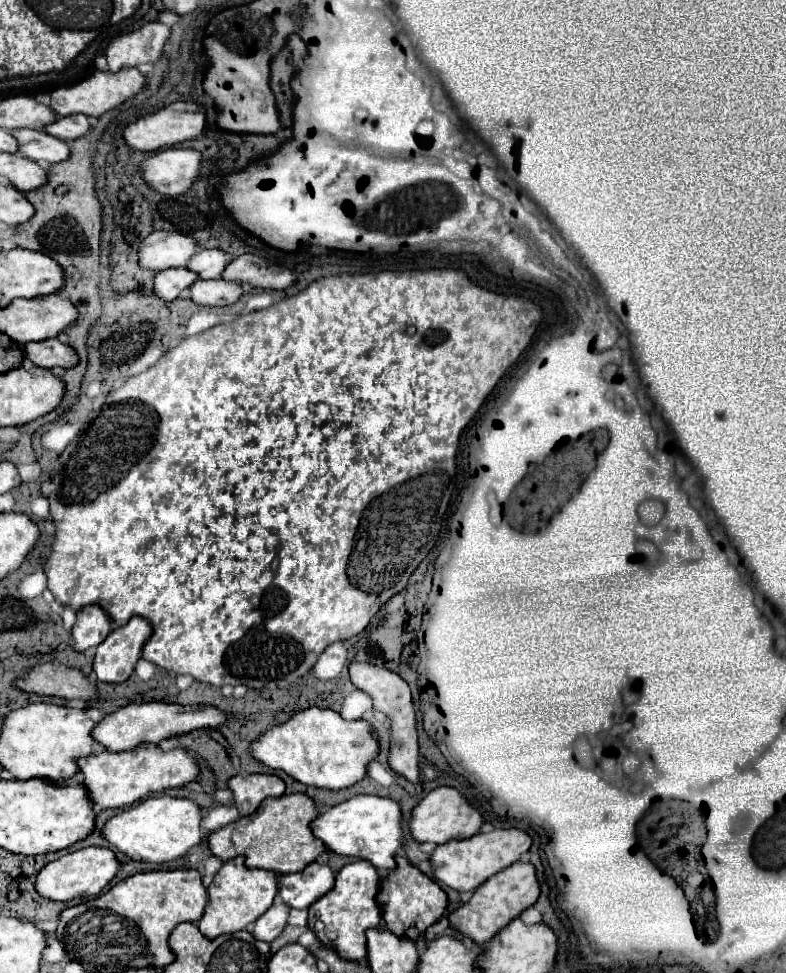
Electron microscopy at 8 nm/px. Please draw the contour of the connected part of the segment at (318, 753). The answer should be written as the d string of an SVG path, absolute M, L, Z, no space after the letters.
M308 708L298 712L286 724L268 730L258 738L258 744L252 746L254 758L266 766L284 770L302 784L330 790L350 788L358 780L364 780L368 764L378 758L378 752L378 736L370 722L348 722L338 712L326 708Z

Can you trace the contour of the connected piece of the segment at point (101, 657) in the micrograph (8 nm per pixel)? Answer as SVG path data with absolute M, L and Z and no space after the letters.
M132 616L128 624L114 628L96 648L94 672L102 682L124 682L142 658L142 648L152 634L152 624L140 616Z

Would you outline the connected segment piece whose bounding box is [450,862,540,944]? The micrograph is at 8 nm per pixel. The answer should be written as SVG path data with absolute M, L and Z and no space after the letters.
M514 862L512 866L504 868L496 876L488 878L472 896L472 900L460 906L456 912L450 914L450 922L456 930L470 936L476 944L490 942L494 932L500 932L510 920L518 918L526 908L534 906L540 896L540 882L536 878L536 870L530 862Z

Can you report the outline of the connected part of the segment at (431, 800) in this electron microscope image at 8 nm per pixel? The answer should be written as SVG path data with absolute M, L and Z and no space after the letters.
M440 786L436 790L432 790L424 800L418 802L418 806L412 812L410 828L412 828L412 836L418 842L442 844L442 842L448 842L448 840L470 838L470 836L480 832L482 824L484 824L482 814L456 788Z

